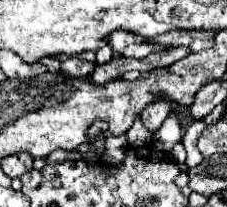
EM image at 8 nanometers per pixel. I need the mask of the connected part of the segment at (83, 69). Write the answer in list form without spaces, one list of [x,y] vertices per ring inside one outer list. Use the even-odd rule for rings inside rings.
[[[66,59],[60,67],[60,75],[66,77],[66,79],[78,79],[78,77],[86,77],[88,73],[94,71],[94,63],[86,63],[86,61],[80,61],[80,59]]]

